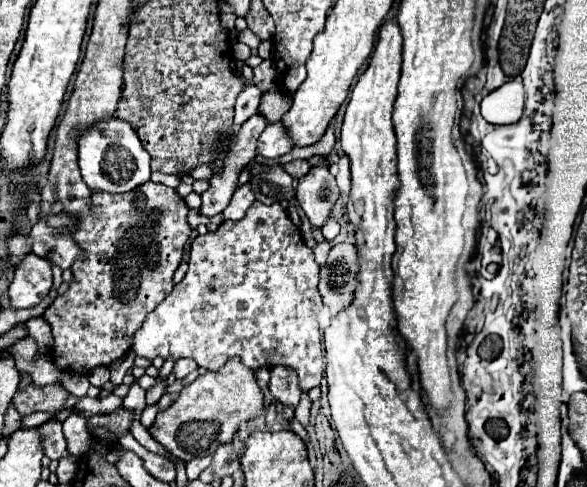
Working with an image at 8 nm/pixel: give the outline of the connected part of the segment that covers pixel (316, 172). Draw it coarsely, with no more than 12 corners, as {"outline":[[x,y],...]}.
{"outline":[[327,164],[313,166],[297,186],[311,226],[323,228],[339,198]]}

